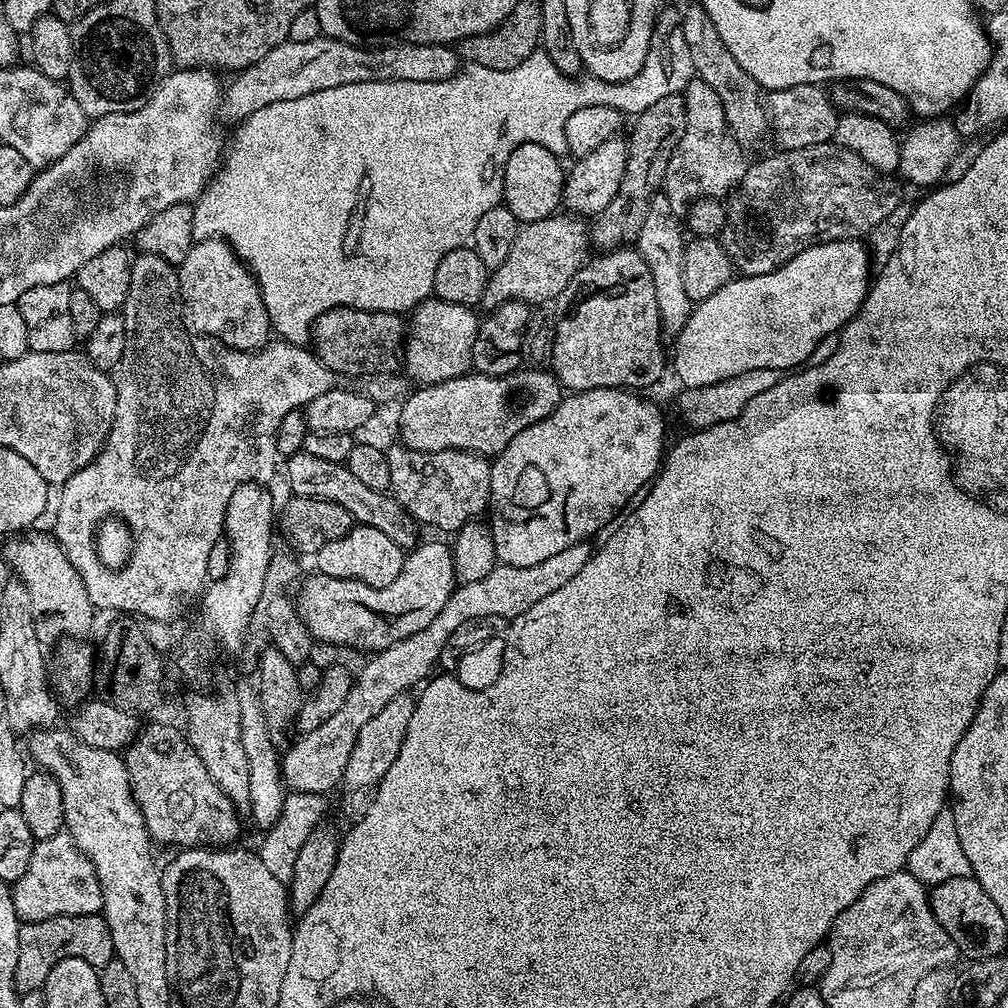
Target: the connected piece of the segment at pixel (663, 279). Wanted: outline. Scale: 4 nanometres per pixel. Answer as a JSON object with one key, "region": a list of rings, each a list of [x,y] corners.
{"region":[[[664,191],[656,193],[654,198],[650,198],[650,210],[646,210],[646,219],[642,221],[642,230],[638,230],[634,241],[637,252],[642,254],[646,266],[650,268],[650,274],[654,280],[654,298],[658,298],[658,314],[660,315],[660,330],[665,337],[675,338],[686,326],[694,307],[692,301],[686,294],[686,288],[682,286],[682,258],[684,257],[684,245],[686,243],[686,228],[682,223],[681,213],[674,210],[670,198]]]}

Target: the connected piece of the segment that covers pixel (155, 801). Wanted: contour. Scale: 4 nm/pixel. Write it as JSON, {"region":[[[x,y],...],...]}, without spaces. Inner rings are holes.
{"region":[[[172,724],[141,727],[126,749],[128,777],[134,798],[142,810],[148,835],[157,845],[232,846],[240,836],[241,813],[210,778],[202,758],[192,748],[187,735]]]}

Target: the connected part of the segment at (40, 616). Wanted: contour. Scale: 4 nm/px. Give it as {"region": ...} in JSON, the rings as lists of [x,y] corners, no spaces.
{"region":[[[28,530],[17,535],[4,548],[4,560],[13,568],[20,583],[26,586],[26,594],[30,598],[32,621],[41,645],[55,645],[65,638],[80,638],[92,628],[94,609],[90,602],[90,594],[86,594],[86,582],[82,582],[82,574],[74,570],[70,558],[56,541],[55,535],[37,530]]]}

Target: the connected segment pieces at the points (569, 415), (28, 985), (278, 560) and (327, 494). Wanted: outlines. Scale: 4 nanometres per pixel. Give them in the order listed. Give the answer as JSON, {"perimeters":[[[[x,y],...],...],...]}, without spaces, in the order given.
{"perimeters":[[[[596,388],[593,392],[578,392],[568,394],[561,399],[560,404],[542,422],[534,422],[534,426],[526,426],[522,434],[510,441],[506,450],[499,452],[491,461],[490,470],[490,527],[494,538],[494,550],[497,561],[510,566],[534,566],[538,562],[546,562],[553,554],[566,550],[566,546],[583,544],[591,541],[596,533],[602,530],[611,519],[618,514],[626,502],[633,497],[636,490],[644,485],[651,485],[660,471],[661,463],[666,455],[664,444],[664,416],[656,404],[643,400],[643,395],[622,388]]],[[[103,915],[55,916],[21,923],[18,934],[18,967],[14,969],[17,992],[23,994],[43,989],[46,978],[50,978],[50,970],[54,970],[62,958],[82,958],[98,970],[114,959],[110,930]]],[[[277,551],[273,555],[270,566],[266,570],[266,582],[262,582],[262,594],[258,597],[258,606],[254,606],[252,624],[260,632],[269,636],[271,643],[291,664],[301,665],[305,663],[310,654],[310,646],[314,643],[308,627],[302,622],[302,618],[296,612],[294,593],[302,579],[300,564],[297,557],[291,551]]],[[[301,450],[287,457],[286,464],[288,484],[293,488],[291,491],[295,495],[334,502],[342,506],[342,510],[350,513],[356,524],[374,526],[374,530],[382,530],[382,534],[394,538],[394,542],[402,546],[413,543],[412,532],[408,529],[410,517],[404,511],[404,507],[397,502],[396,497],[366,486],[355,474],[350,474],[347,463],[325,462],[323,458],[314,458],[314,454],[306,454]]]]}

